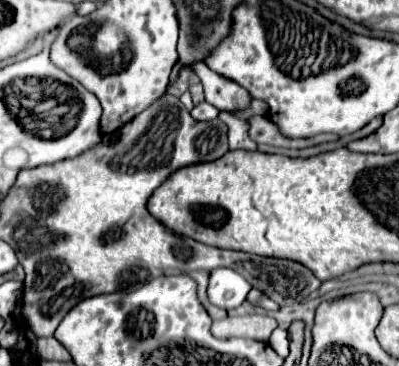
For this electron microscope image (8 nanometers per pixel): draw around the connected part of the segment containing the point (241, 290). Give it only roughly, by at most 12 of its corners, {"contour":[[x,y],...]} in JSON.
{"contour":[[233,269],[209,275],[209,301],[227,311],[245,301],[251,285]]}

